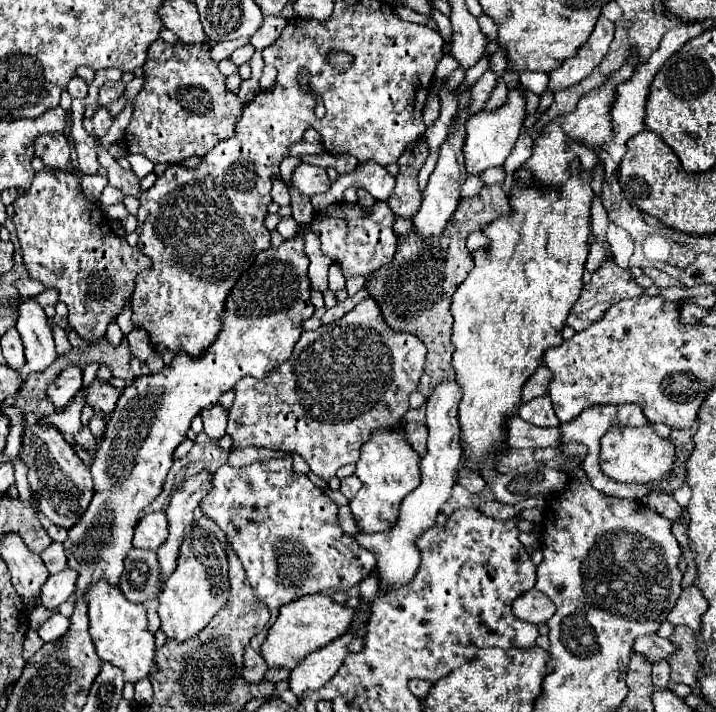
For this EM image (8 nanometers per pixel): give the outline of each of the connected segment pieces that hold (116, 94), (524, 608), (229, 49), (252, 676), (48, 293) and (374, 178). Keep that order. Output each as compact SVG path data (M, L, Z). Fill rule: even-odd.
M120 80L120 82L106 82L102 88L100 88L100 104L104 106L110 106L114 100L118 100L122 94L124 94L124 88L126 84Z
M536 588L516 598L516 602L512 604L512 610L520 620L536 624L536 626L546 624L554 614L552 600L546 594L540 594L540 590Z
M236 40L236 42L220 42L220 44L214 44L212 46L212 58L216 60L216 62L220 62L220 60L224 60L224 58L228 58L238 46L244 46L246 44L246 40Z
M248 646L244 654L244 678L248 682L260 682L266 670L268 670L268 664L264 662L264 658L252 646Z
M44 290L44 292L36 294L36 296L32 296L32 300L38 302L42 308L44 306L54 306L58 302L58 294L56 294L56 290Z
M360 162L352 174L340 176L334 186L322 196L310 196L310 204L314 210L322 210L334 202L340 202L340 196L346 188L362 188L368 194L374 196L374 200L386 200L394 190L394 176L388 174L386 168L382 168L376 162Z

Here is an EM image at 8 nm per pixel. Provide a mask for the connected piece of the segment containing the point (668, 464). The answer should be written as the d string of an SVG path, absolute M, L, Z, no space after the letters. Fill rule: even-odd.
M644 424L640 428L612 426L600 438L600 468L608 478L616 482L636 482L636 484L656 482L672 474L672 464L674 464L674 444L670 440L660 438L650 424Z

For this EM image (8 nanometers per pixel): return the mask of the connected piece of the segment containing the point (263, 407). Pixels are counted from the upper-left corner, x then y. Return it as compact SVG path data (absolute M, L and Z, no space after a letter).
M366 298L340 320L322 324L314 332L304 332L292 358L266 378L242 378L234 386L236 400L230 408L226 434L232 436L234 448L262 446L276 452L300 454L310 470L328 482L340 466L356 464L360 446L374 430L398 426L408 412L408 394L418 388L424 358L424 344L412 334L400 334L390 330L390 326L384 326L376 300Z

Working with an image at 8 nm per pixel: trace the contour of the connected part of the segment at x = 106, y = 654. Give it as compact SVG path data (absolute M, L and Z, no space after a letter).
M104 580L88 588L88 616L90 636L96 652L104 662L124 672L124 682L136 684L142 678L150 678L156 672L156 644L154 634L148 630L146 608L142 604L128 602L116 586L108 586Z

